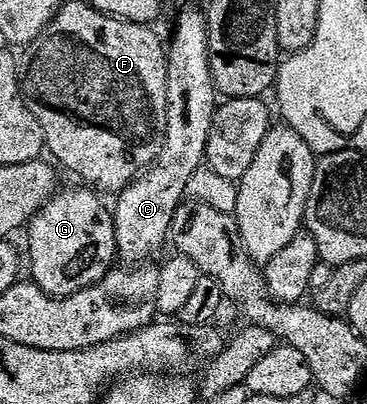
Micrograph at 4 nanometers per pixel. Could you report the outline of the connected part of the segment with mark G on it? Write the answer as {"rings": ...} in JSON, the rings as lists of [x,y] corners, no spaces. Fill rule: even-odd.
{"rings":[[[60,189],[55,197],[31,219],[31,274],[36,286],[39,286],[51,298],[72,298],[74,294],[95,286],[102,278],[112,273],[111,265],[117,262],[115,243],[115,219],[112,211],[102,202],[94,189]]]}

